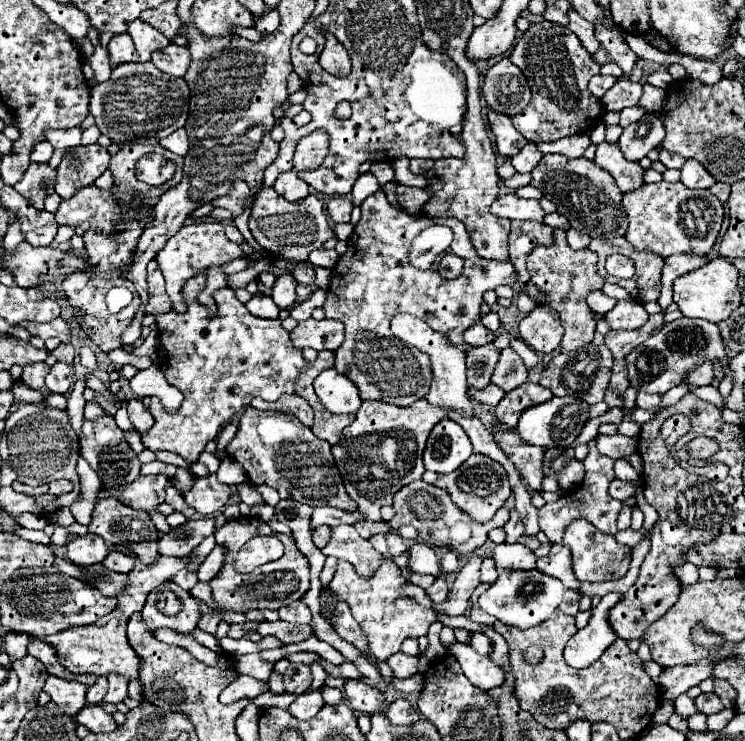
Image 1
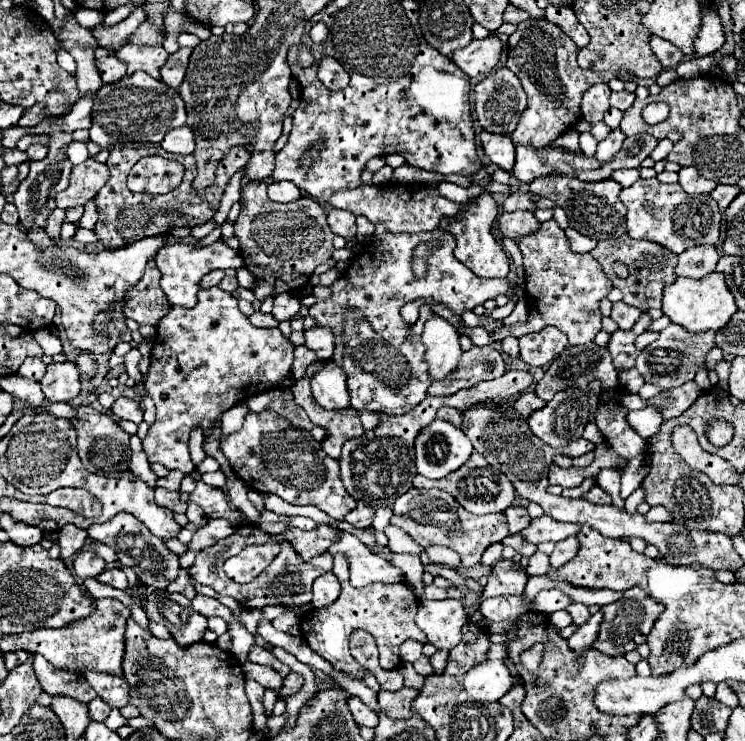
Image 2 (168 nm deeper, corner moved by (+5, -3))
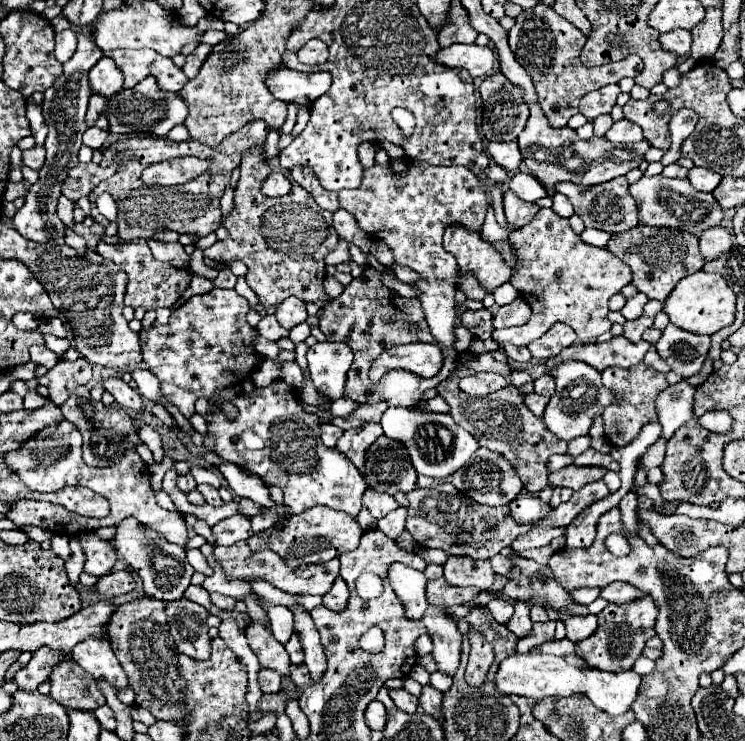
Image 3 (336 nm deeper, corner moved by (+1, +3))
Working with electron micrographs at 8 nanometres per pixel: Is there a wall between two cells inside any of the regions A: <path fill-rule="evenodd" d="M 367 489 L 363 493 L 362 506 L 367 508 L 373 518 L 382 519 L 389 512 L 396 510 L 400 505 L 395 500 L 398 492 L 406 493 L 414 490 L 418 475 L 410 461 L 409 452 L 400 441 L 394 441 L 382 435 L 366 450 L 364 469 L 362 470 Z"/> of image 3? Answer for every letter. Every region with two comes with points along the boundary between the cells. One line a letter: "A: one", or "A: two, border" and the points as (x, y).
A: two, border (367, 489), (370, 488), (379, 492), (389, 493), (393, 497)

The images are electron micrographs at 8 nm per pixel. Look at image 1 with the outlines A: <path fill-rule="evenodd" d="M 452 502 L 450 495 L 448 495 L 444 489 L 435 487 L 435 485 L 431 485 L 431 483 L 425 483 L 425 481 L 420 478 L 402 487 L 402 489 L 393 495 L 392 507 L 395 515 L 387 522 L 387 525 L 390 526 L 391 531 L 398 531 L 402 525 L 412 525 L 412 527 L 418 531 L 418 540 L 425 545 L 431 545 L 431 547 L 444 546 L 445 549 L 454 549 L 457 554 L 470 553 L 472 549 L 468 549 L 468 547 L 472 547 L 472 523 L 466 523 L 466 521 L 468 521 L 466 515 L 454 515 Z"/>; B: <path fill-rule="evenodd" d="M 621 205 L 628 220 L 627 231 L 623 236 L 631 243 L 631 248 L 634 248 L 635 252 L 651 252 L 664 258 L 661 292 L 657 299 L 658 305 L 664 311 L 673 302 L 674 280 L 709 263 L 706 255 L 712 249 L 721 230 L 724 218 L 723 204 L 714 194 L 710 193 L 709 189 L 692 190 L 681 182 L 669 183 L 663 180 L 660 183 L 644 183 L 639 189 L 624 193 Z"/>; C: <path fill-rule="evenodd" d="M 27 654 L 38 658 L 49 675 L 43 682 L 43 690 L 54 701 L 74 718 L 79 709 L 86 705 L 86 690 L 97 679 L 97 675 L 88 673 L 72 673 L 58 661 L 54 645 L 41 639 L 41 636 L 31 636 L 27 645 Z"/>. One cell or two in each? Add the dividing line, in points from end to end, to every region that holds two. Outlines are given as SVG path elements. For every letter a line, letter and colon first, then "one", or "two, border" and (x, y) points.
A: one
B: two, border (705, 256), (679, 253), (672, 254), (664, 260)
C: two, border (49, 674), (78, 680), (87, 687)

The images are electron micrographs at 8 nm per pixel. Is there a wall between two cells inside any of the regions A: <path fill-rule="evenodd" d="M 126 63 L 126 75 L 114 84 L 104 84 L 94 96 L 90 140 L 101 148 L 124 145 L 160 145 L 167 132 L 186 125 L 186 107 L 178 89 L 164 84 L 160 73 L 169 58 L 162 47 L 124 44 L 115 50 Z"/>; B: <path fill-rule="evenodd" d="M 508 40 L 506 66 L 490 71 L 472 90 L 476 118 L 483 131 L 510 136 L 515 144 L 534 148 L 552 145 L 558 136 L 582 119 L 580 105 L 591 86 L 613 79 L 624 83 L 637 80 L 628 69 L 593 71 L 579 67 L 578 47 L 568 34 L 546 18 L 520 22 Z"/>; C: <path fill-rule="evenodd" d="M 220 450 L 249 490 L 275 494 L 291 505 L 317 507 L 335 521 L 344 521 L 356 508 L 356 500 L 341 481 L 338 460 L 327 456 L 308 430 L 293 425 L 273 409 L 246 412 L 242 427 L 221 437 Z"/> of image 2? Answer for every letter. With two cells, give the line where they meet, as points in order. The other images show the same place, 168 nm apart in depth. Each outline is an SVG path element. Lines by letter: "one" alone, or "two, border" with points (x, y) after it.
A: two, border (126, 75), (141, 70), (146, 71), (152, 77), (161, 81)
B: two, border (505, 67), (519, 80), (527, 99), (526, 108), (510, 135)
C: one

